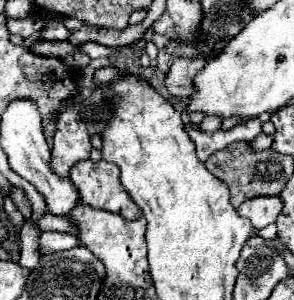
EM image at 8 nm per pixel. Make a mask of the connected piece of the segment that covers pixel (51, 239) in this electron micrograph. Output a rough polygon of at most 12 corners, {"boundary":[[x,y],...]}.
{"boundary":[[61,232],[41,234],[41,254],[79,246],[79,238]]}

